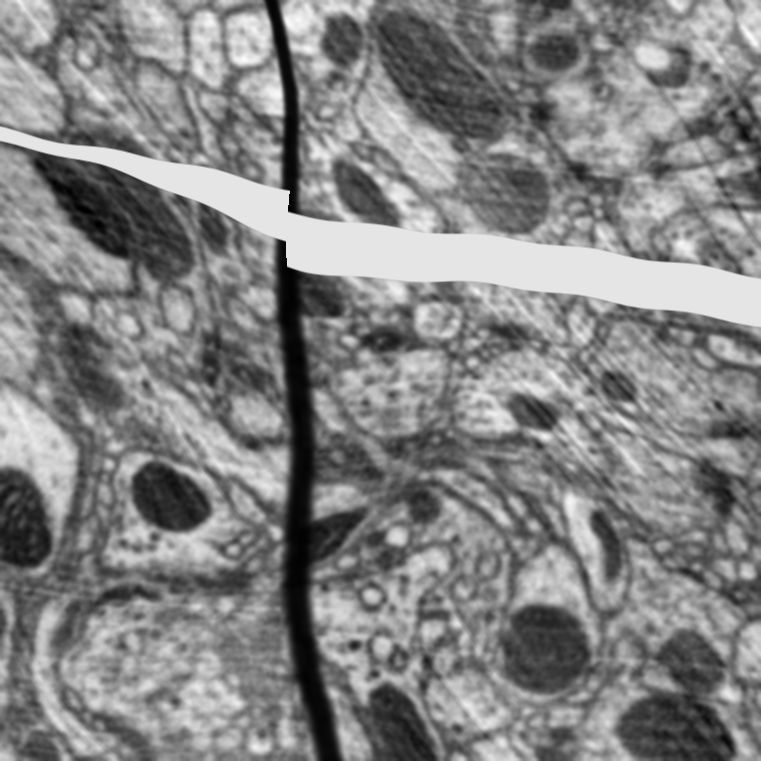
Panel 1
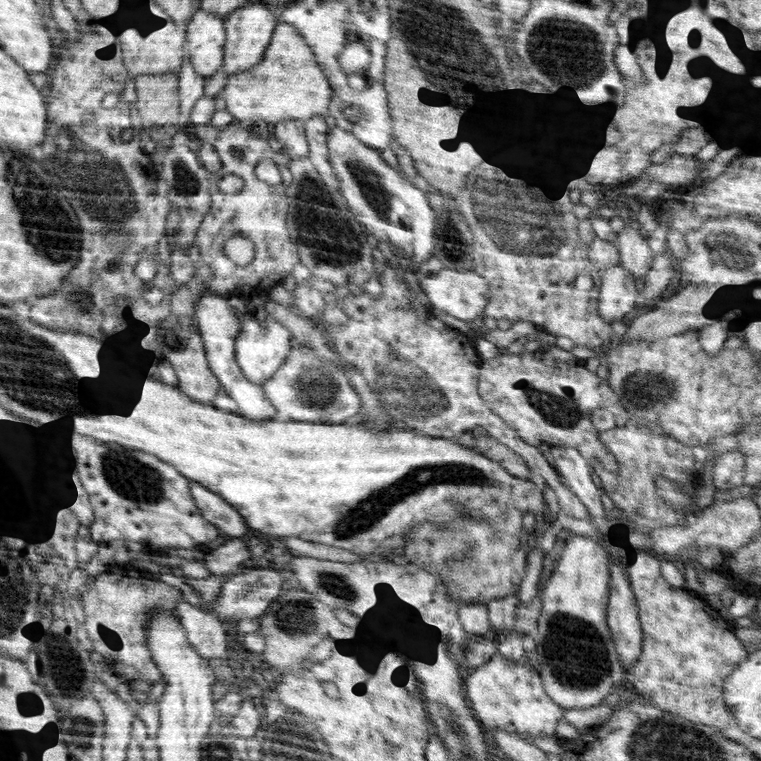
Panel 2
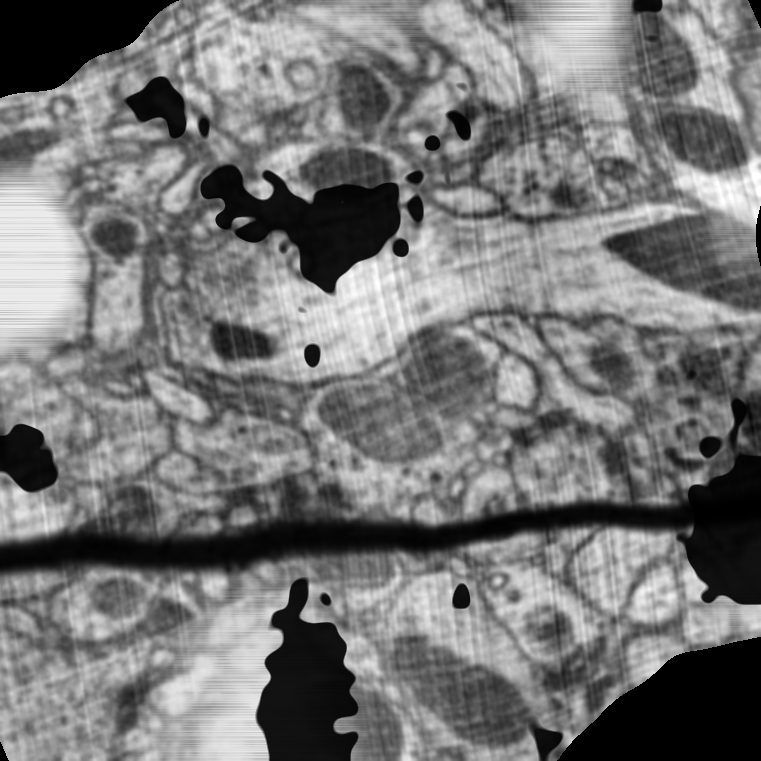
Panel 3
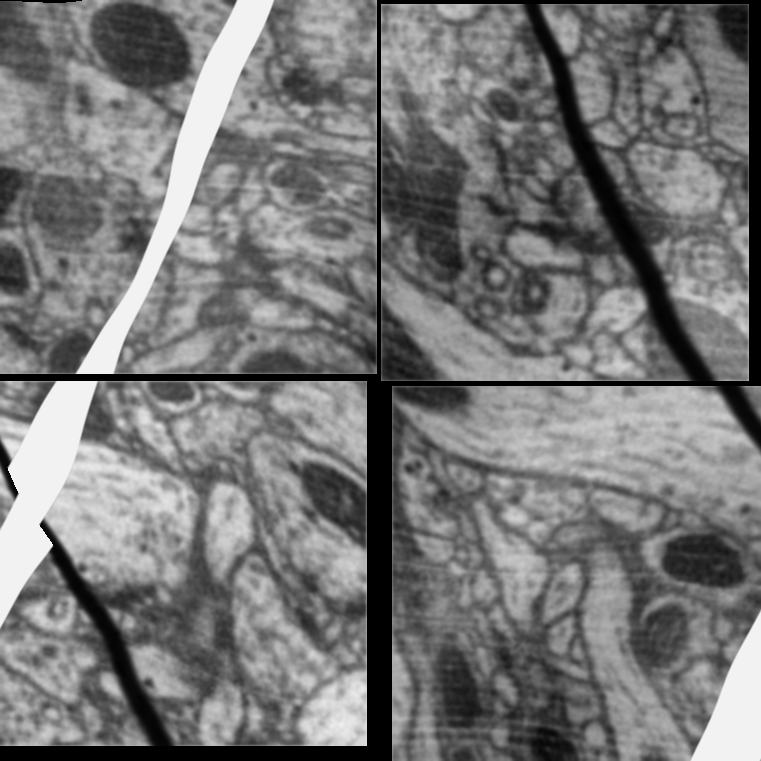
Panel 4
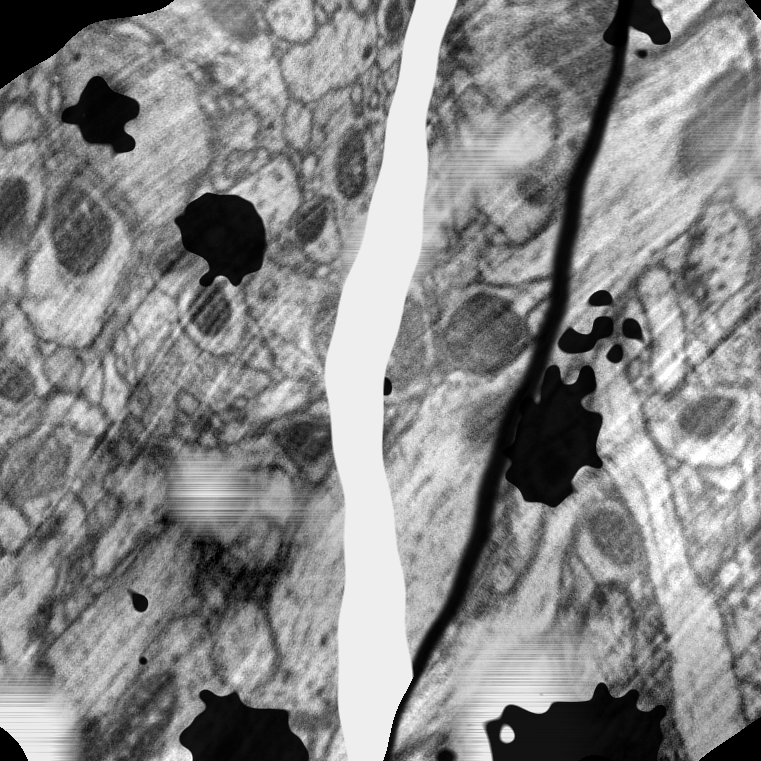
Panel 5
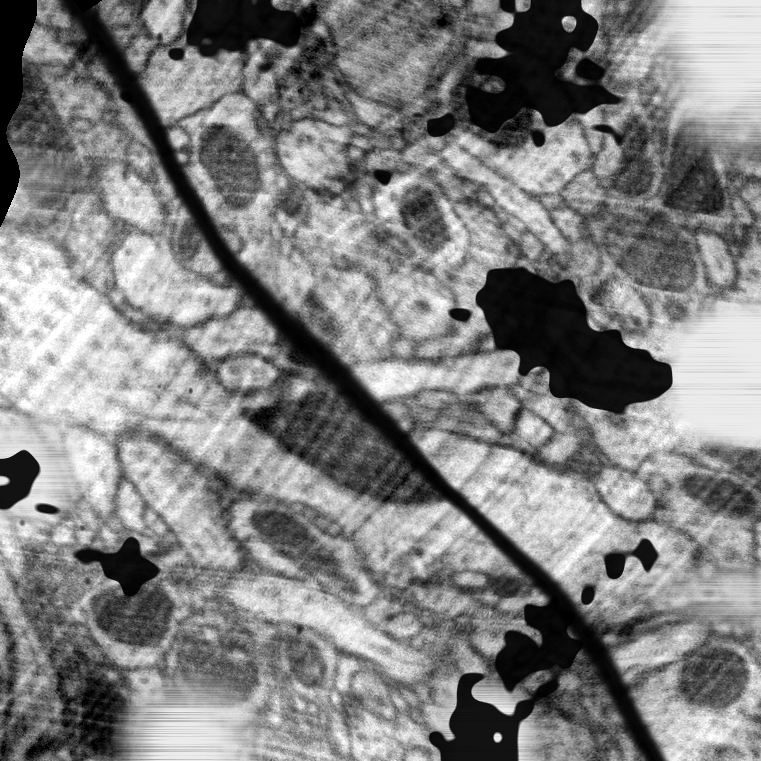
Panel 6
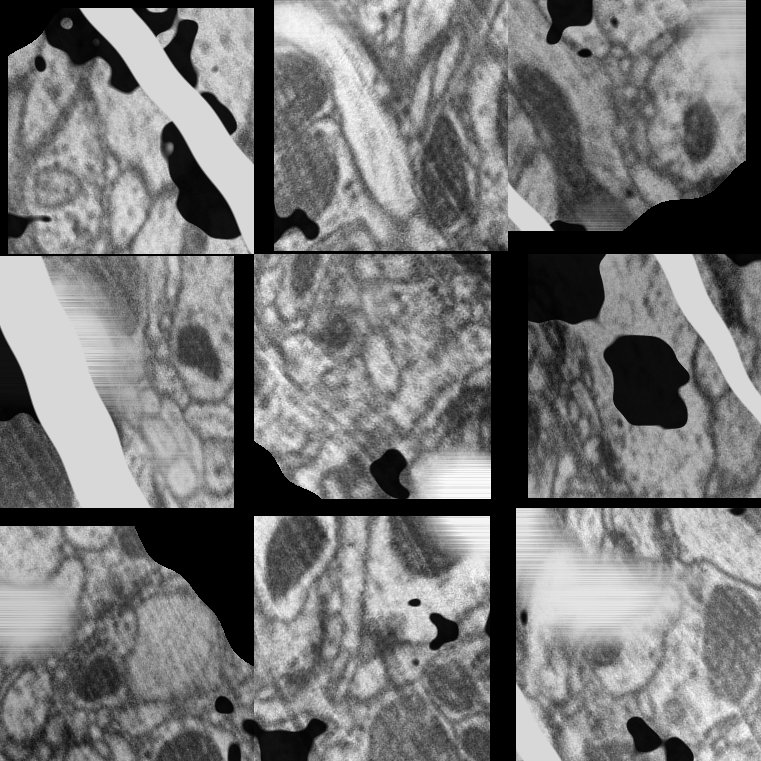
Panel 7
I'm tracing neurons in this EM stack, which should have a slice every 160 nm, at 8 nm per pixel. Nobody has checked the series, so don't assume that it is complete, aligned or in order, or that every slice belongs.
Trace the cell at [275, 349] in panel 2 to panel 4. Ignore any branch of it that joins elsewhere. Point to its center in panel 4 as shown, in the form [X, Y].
[621, 307]

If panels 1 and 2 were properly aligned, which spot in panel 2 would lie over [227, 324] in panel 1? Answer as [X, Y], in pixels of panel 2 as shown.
[181, 305]

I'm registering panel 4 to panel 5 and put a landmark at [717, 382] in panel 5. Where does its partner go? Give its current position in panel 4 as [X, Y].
[478, 591]

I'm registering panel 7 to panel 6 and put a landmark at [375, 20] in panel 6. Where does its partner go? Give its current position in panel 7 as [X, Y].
[168, 659]

